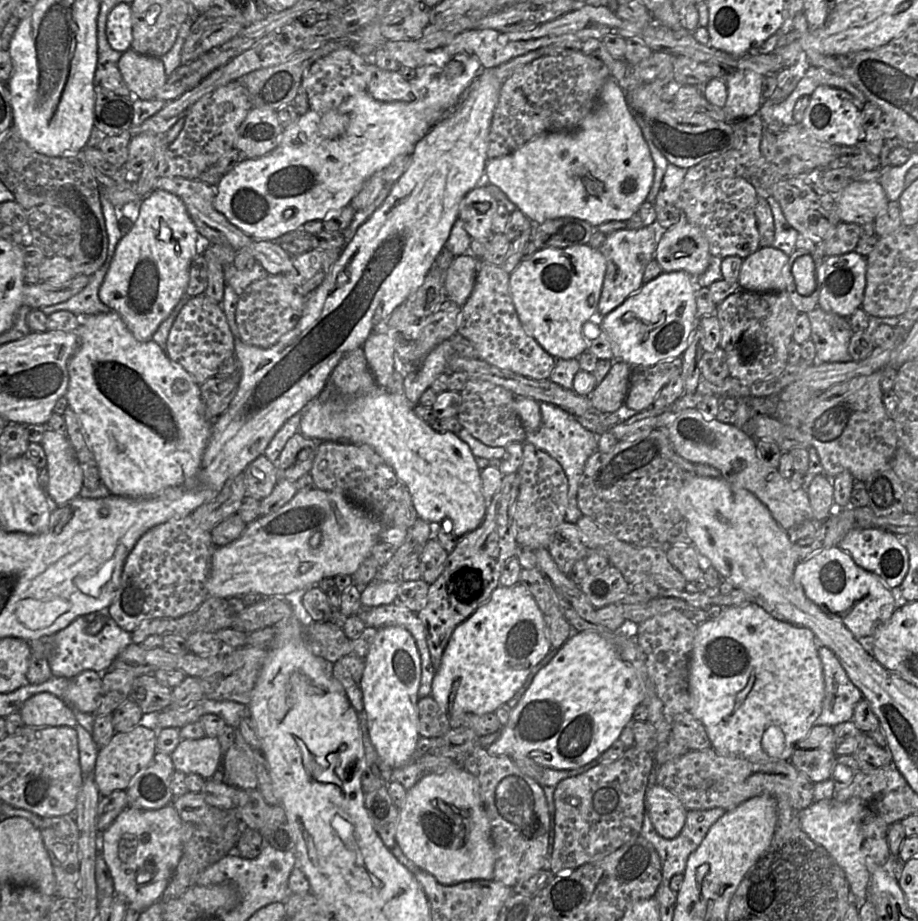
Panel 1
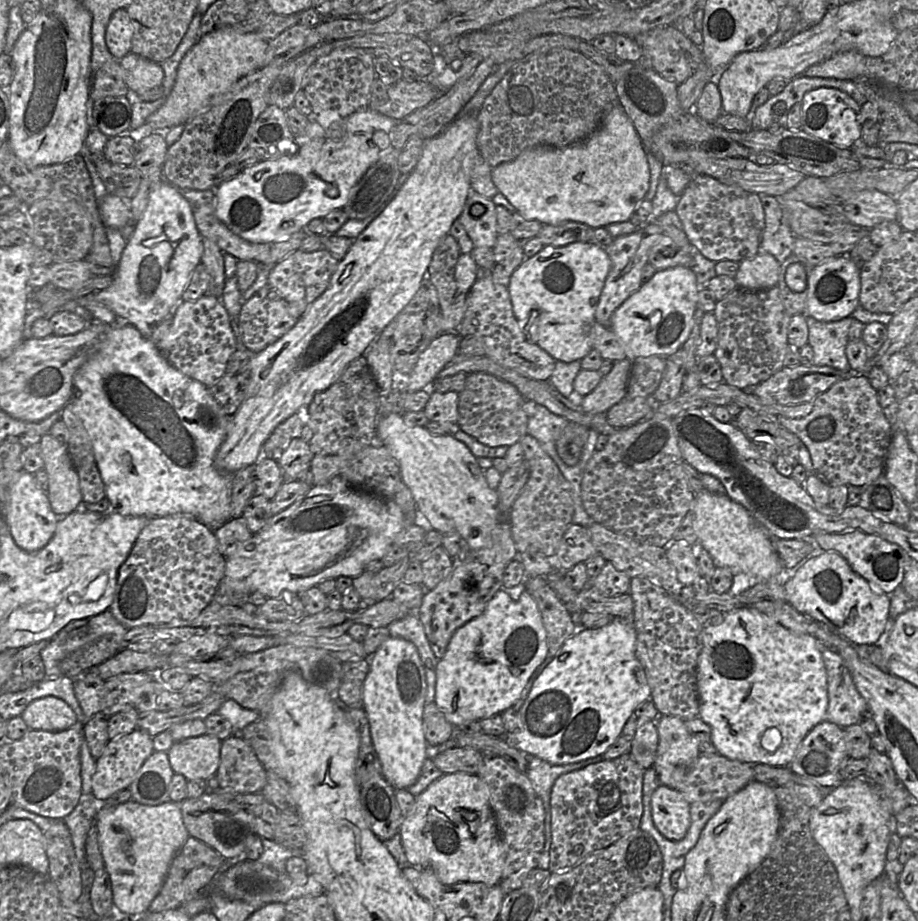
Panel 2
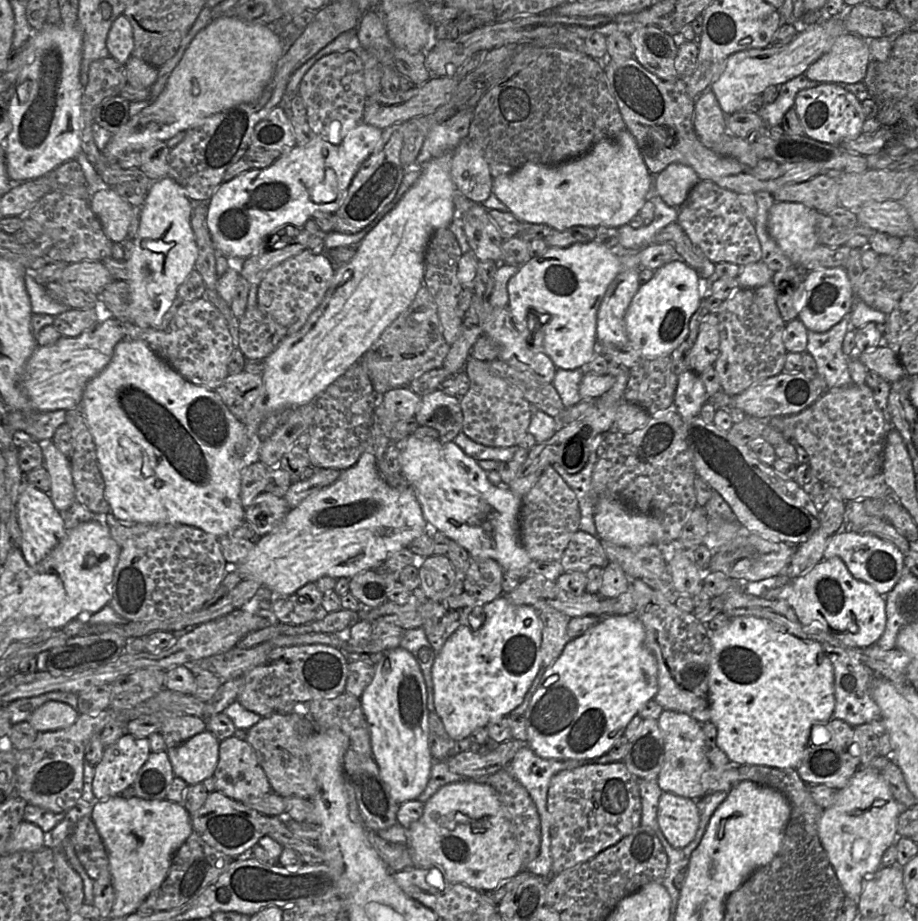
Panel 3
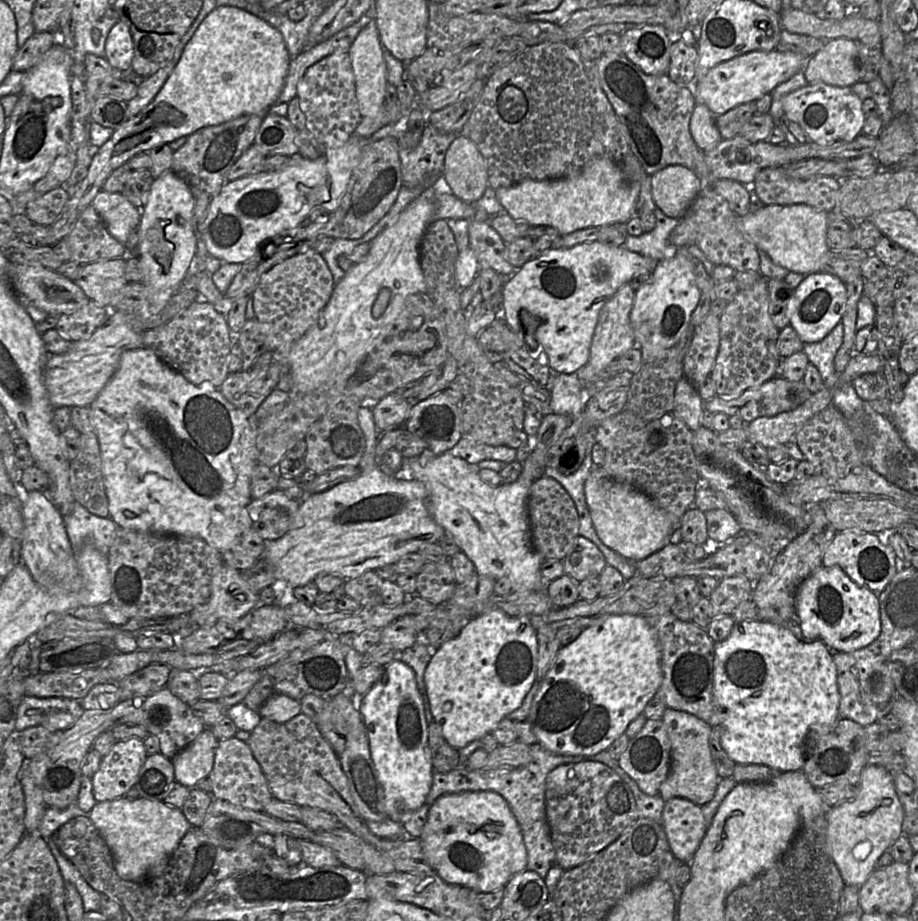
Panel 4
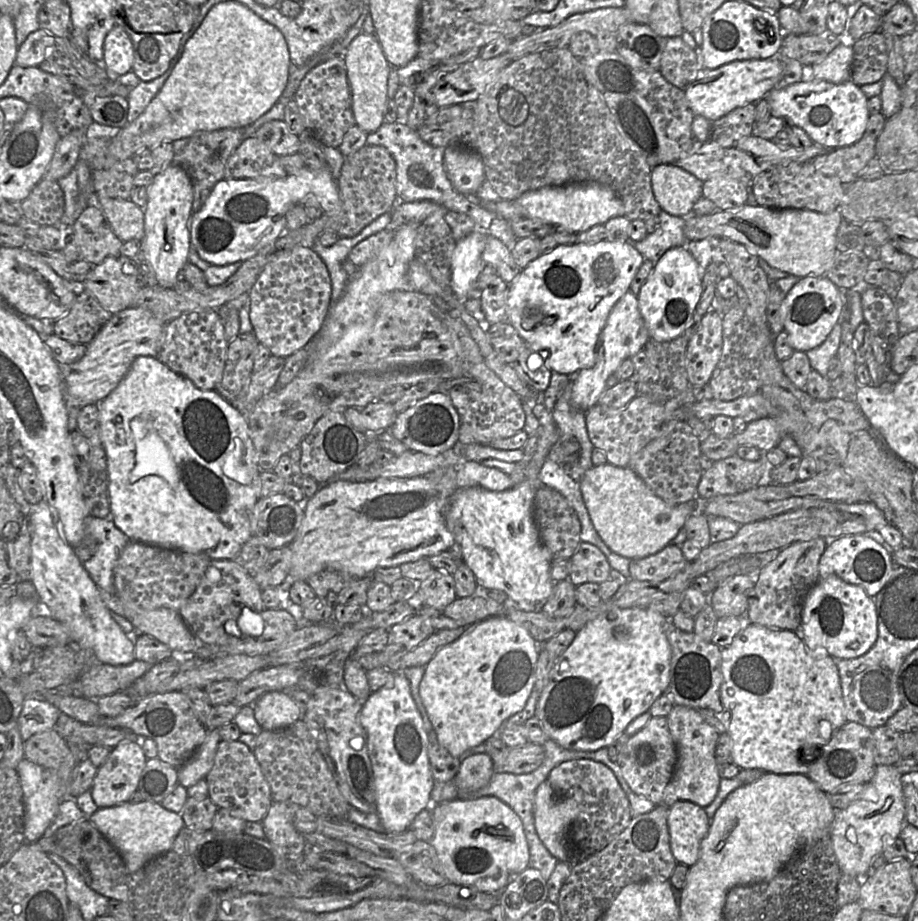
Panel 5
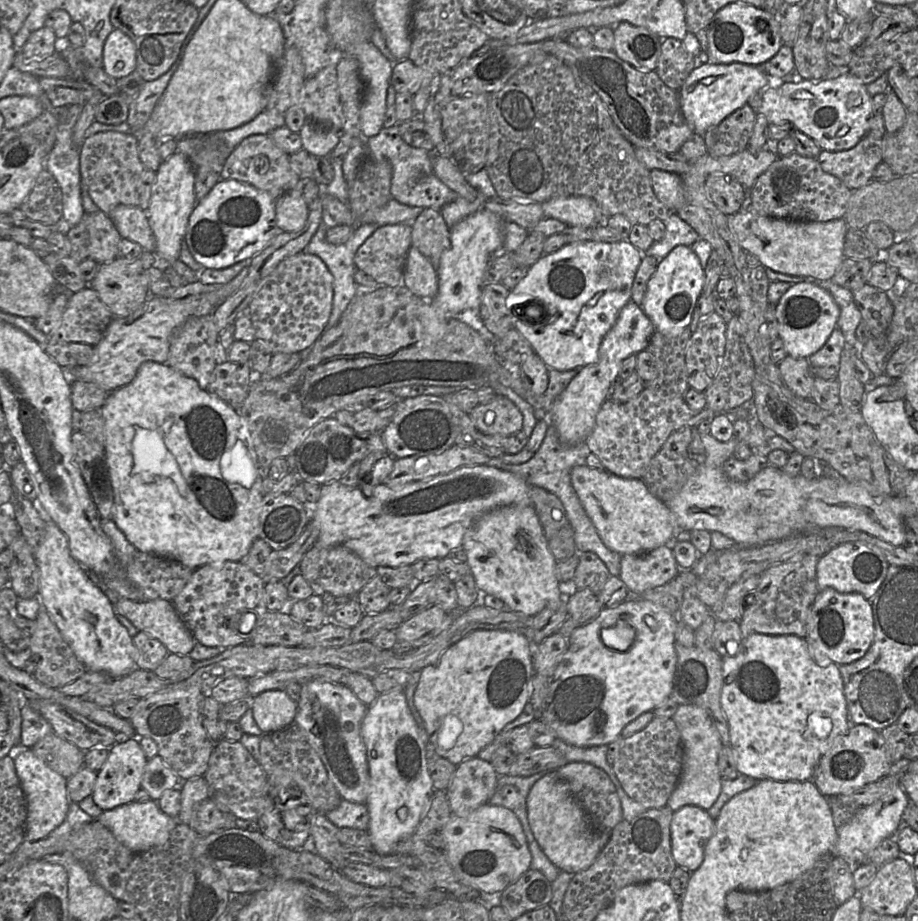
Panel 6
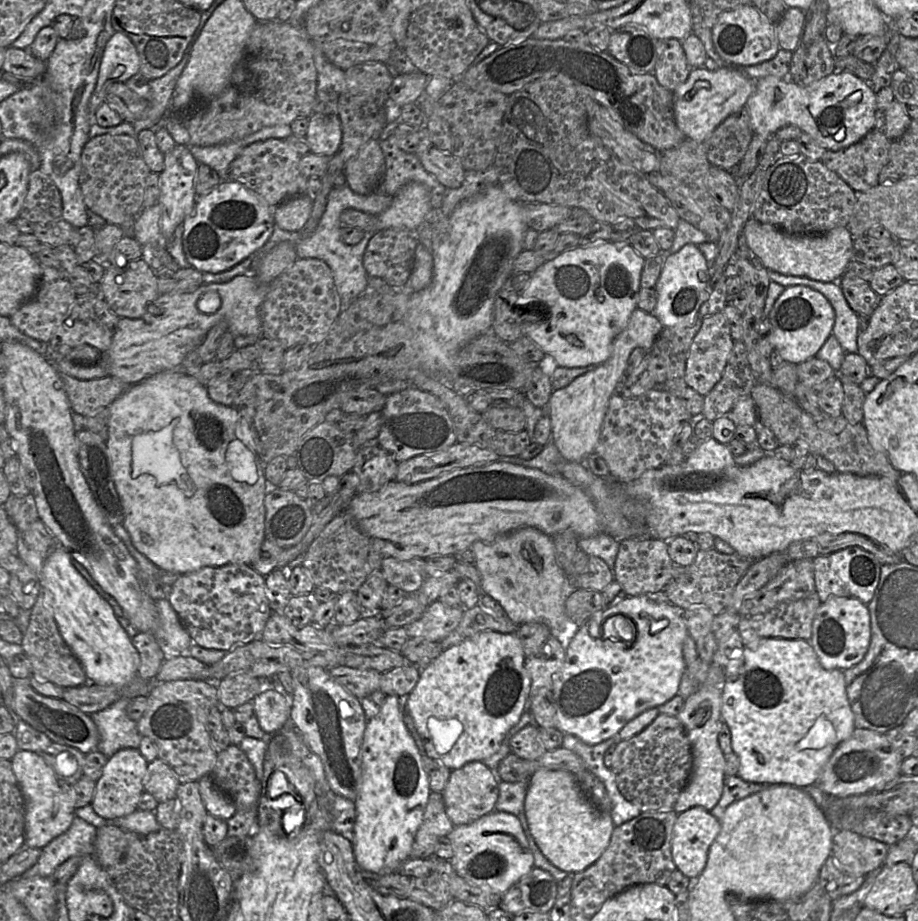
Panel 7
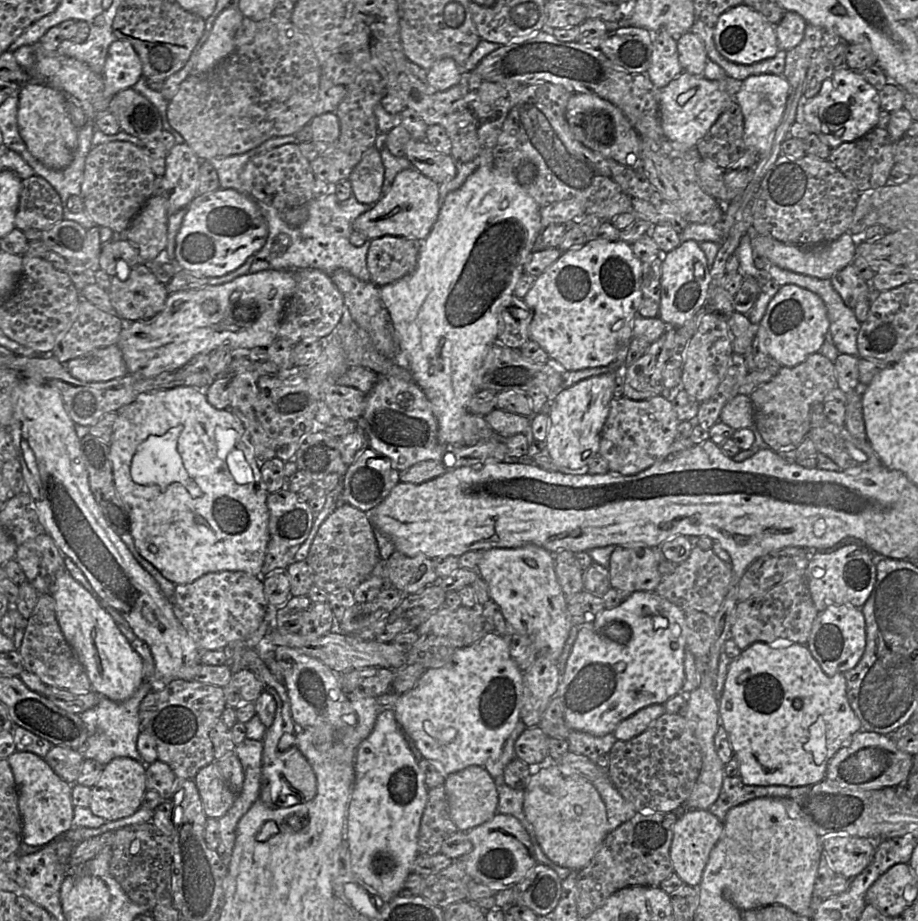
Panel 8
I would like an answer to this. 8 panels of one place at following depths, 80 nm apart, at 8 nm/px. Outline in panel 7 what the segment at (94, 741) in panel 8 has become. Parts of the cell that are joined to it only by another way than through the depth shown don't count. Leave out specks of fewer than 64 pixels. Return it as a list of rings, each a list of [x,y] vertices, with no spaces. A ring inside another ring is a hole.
[[[121,698],[102,711],[95,712],[91,719],[95,723],[99,742],[97,749],[110,758],[124,748],[138,749],[142,735],[135,721],[127,715],[127,706],[131,698]]]

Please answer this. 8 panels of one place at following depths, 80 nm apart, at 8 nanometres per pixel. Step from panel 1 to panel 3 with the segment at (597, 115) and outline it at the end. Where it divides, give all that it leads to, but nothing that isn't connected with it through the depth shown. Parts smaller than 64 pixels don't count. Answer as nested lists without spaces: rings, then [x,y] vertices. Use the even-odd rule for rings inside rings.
[[[627,130],[616,138],[602,140],[584,155],[557,165],[527,162],[512,173],[492,179],[492,193],[519,221],[531,224],[546,224],[563,231],[570,227],[600,226],[619,228],[628,224],[645,203],[645,196],[652,184],[653,175],[647,169],[637,142]]]

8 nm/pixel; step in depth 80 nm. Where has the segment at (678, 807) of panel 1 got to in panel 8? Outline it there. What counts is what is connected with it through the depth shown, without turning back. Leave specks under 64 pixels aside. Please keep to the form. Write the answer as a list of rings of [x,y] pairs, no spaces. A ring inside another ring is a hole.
[[[689,809],[678,815],[673,827],[670,858],[674,872],[686,885],[697,887],[700,884],[710,853],[720,840],[723,830],[723,822],[709,810]]]

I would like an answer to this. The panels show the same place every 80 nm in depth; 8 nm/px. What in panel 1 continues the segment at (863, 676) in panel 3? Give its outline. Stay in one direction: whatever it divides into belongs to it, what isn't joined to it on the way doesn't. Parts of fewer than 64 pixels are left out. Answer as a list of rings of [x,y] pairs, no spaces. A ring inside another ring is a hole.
[[[818,647],[824,676],[822,711],[815,725],[835,726],[852,720],[855,705],[863,698],[851,682],[836,655],[827,647]]]

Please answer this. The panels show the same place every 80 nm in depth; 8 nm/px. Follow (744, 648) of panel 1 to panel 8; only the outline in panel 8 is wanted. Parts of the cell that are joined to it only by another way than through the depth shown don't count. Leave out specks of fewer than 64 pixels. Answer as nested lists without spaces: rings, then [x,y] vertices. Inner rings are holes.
[[[782,641],[777,644],[766,644],[755,642],[741,652],[741,655],[730,662],[728,673],[724,684],[724,690],[719,700],[720,725],[727,731],[734,756],[738,758],[742,782],[754,786],[788,786],[798,787],[814,785],[826,778],[827,766],[832,757],[848,744],[852,737],[861,731],[861,722],[851,708],[847,693],[846,679],[844,674],[838,673],[834,676],[826,675],[819,663],[814,659],[806,644],[798,644],[791,641]]]

